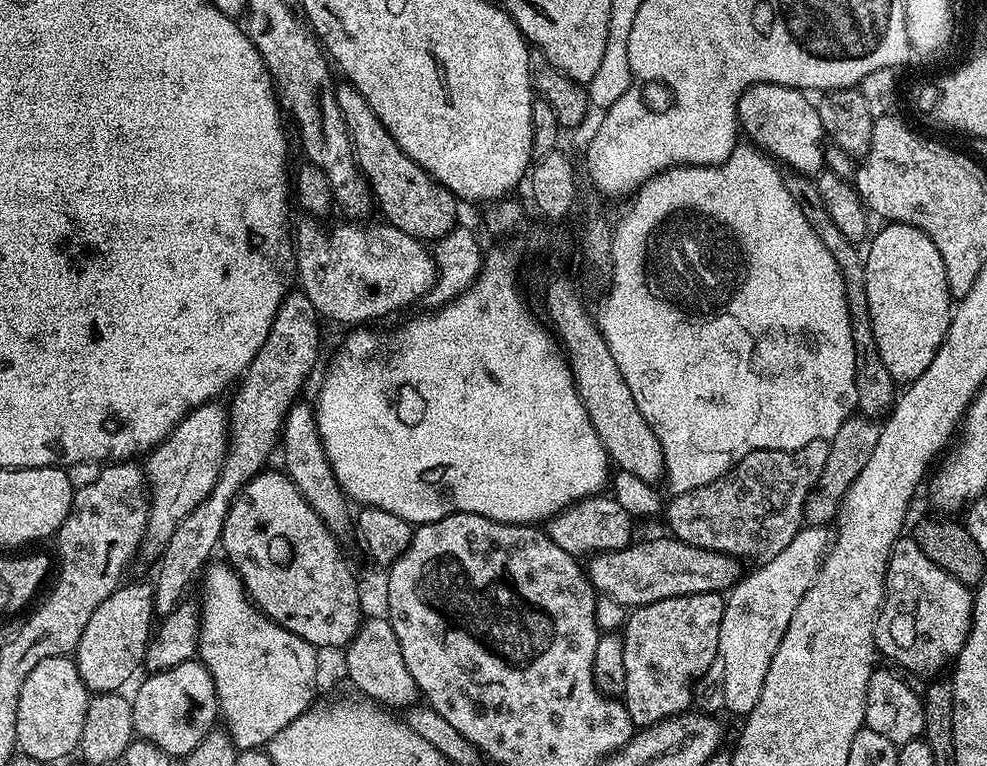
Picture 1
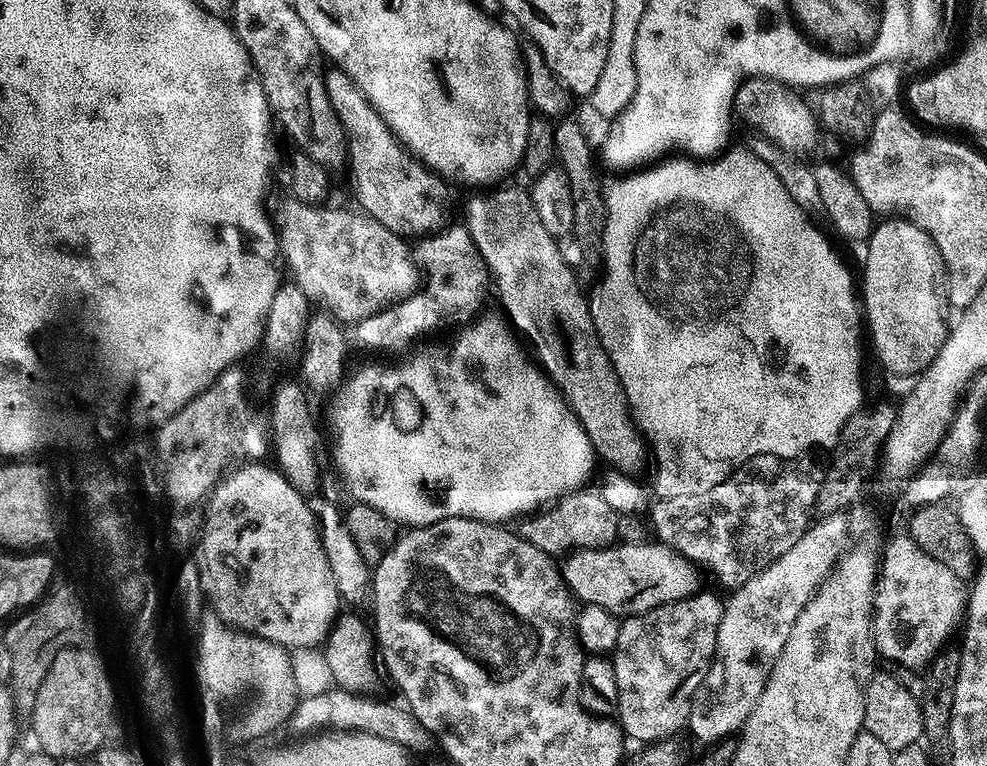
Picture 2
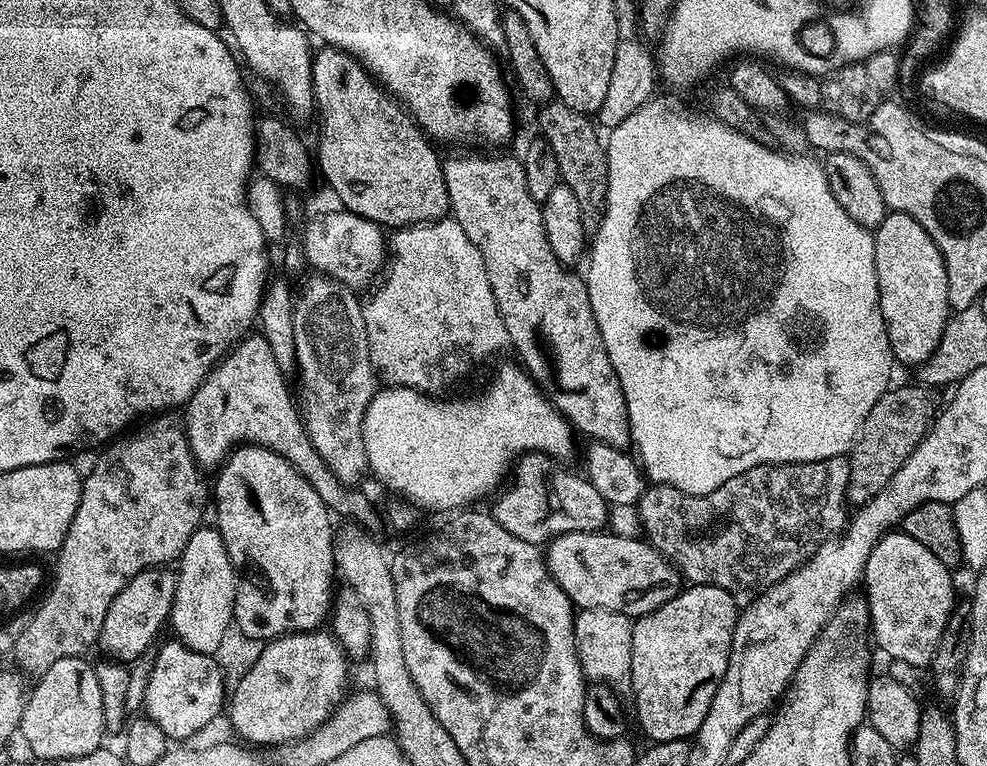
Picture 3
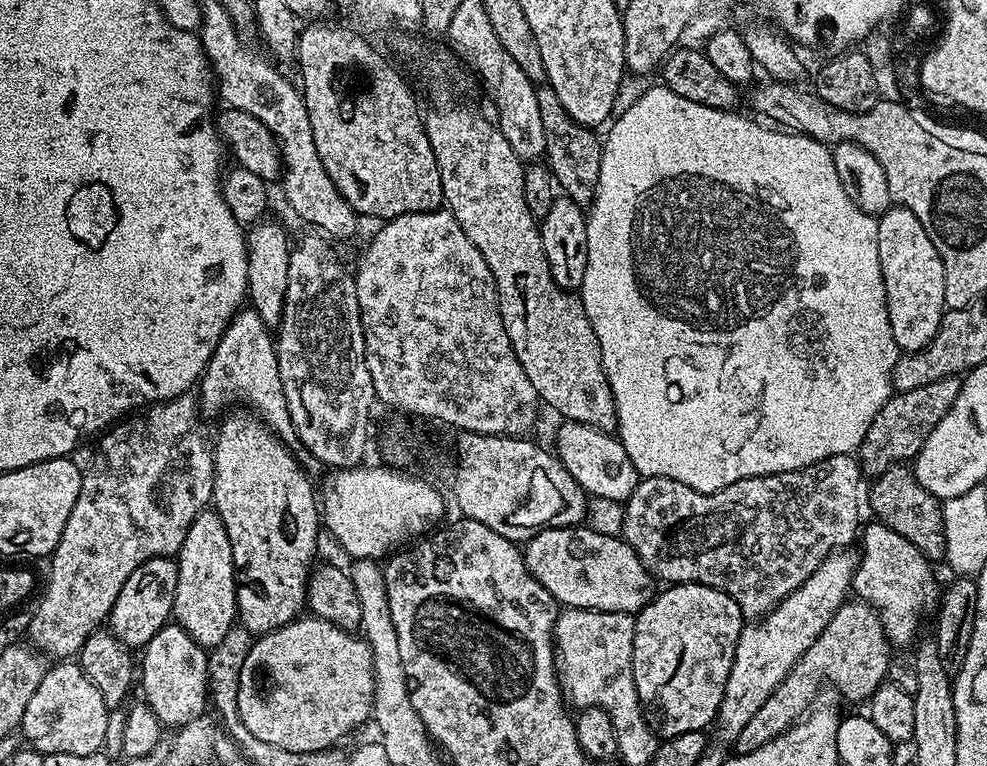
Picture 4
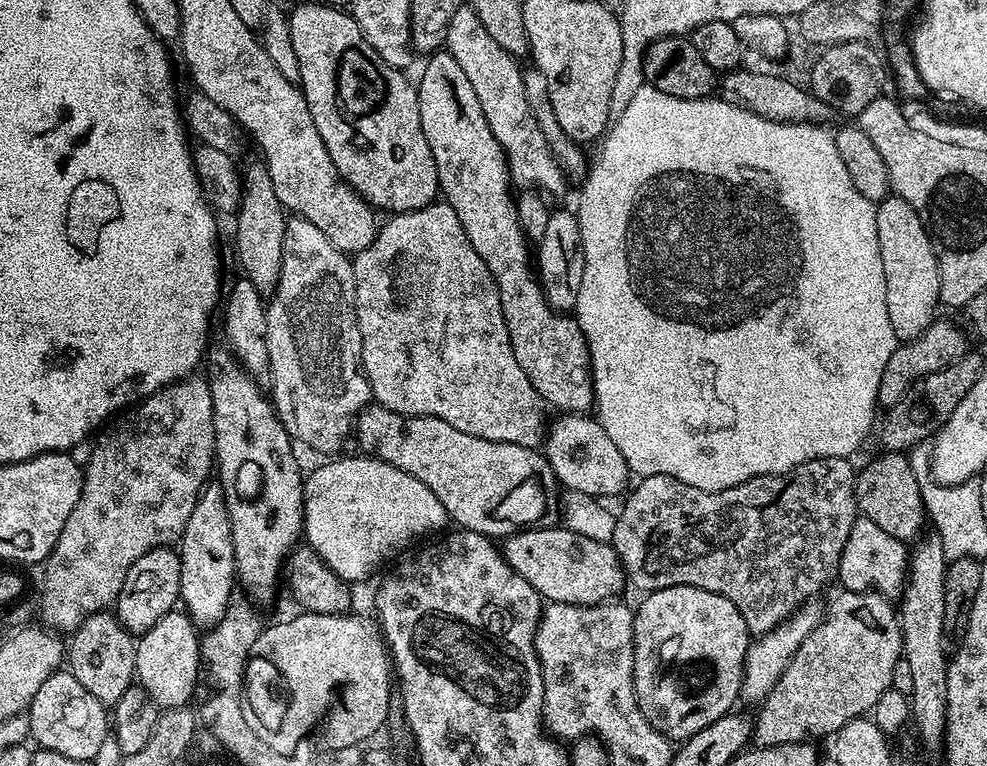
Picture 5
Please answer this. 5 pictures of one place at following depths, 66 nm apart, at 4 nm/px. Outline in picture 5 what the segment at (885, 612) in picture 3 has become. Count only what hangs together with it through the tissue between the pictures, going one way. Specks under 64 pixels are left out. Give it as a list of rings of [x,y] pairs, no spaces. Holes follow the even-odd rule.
[[[857,515],[850,524],[850,538],[840,555],[838,584],[845,592],[879,592],[881,596],[896,598],[904,591],[904,581],[908,579],[910,548],[905,541],[886,534],[870,518]]]

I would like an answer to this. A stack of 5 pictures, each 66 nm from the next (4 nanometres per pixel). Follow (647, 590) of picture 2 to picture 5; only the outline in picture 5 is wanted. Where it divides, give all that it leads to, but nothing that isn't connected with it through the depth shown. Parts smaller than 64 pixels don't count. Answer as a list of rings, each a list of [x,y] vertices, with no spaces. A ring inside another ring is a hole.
[[[534,526],[516,532],[512,536],[505,537],[500,546],[504,561],[512,571],[525,578],[526,582],[534,587],[541,599],[558,604],[603,604],[619,597],[616,595],[626,588],[626,577],[624,567],[620,565],[618,554],[613,550],[611,543],[603,544],[592,538],[574,534],[569,528],[563,526],[544,527]]]

